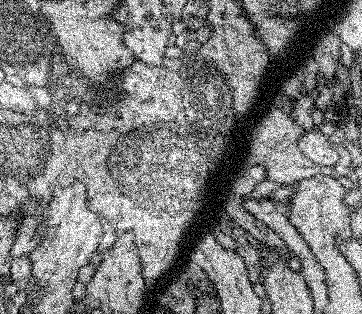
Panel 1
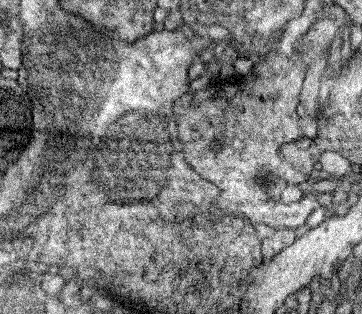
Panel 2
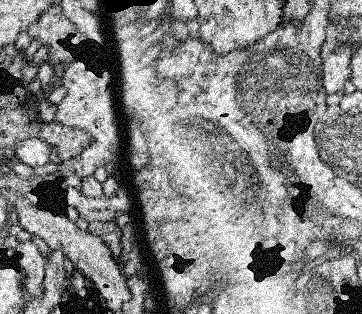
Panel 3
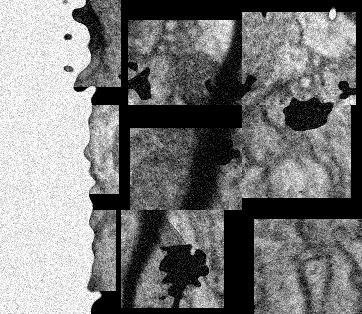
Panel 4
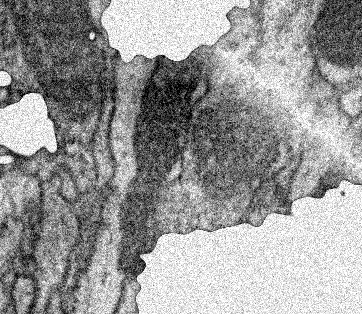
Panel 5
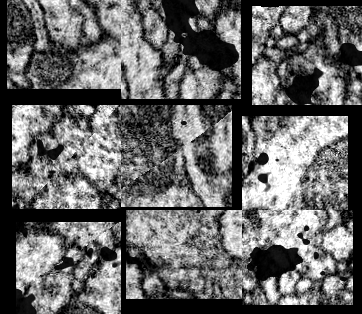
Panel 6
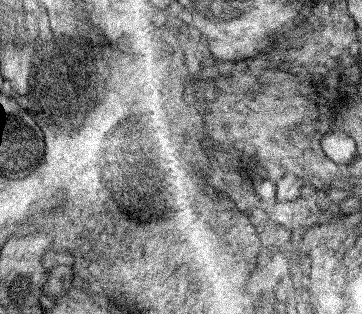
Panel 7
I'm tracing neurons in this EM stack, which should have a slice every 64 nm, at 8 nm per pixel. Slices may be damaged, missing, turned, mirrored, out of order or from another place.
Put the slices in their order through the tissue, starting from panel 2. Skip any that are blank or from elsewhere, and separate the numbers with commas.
2, 3, 7, 6, 1, 4, 5

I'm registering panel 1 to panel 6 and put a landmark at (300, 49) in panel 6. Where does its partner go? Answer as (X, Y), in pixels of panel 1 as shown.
(202, 46)

